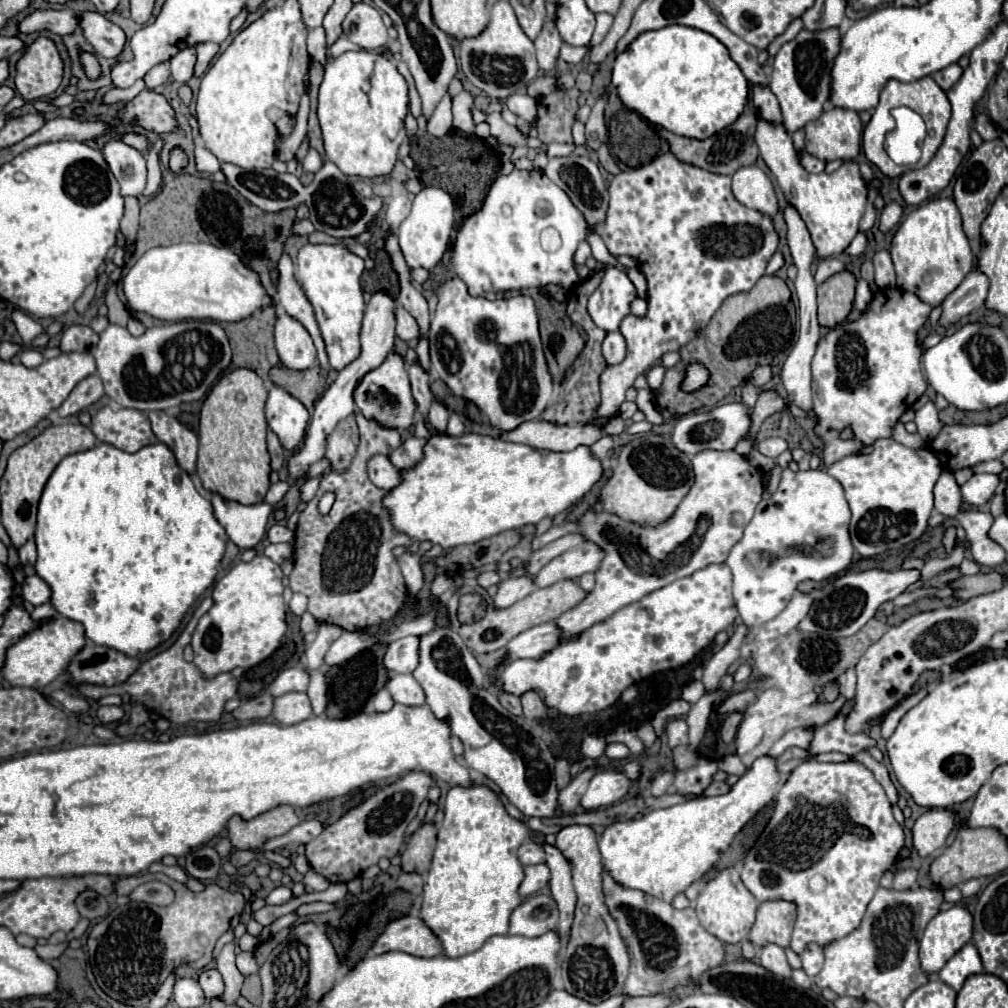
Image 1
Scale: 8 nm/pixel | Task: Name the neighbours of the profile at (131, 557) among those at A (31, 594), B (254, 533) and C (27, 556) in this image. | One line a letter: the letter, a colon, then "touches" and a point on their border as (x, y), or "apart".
A: touches (44, 582)
B: touches (218, 520)
C: touches (36, 551)

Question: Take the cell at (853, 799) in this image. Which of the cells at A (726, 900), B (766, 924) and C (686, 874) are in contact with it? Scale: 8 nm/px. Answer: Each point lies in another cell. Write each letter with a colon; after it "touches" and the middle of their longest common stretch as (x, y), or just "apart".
A: touches (750, 891)
B: touches (796, 912)
C: touches (779, 789)

